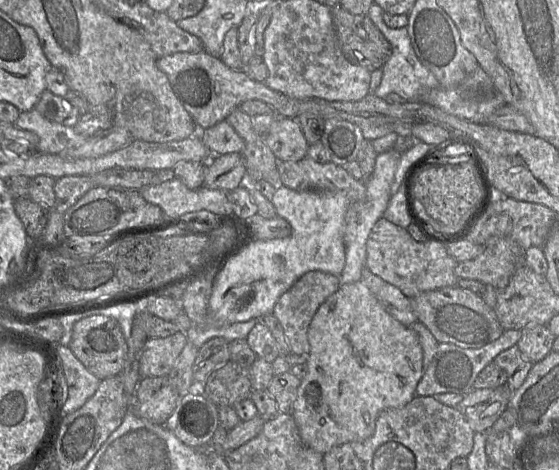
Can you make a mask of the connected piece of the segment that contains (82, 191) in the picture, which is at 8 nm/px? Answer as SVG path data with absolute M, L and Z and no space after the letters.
M86 175L63 176L56 179L54 209L60 213L65 213L93 187L92 178Z

